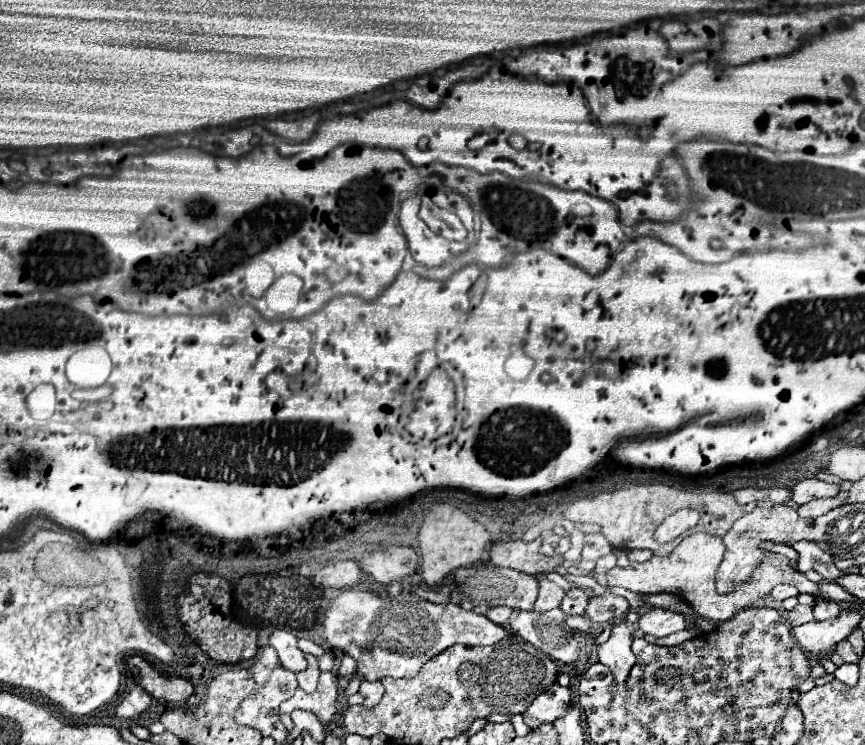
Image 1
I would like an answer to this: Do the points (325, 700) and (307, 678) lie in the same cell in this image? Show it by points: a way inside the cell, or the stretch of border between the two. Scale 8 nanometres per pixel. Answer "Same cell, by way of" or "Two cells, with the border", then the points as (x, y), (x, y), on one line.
Two cells, with the border (298, 688), (302, 688), (305, 692), (308, 693), (314, 692), (317, 689), (317, 684), (321, 672)

